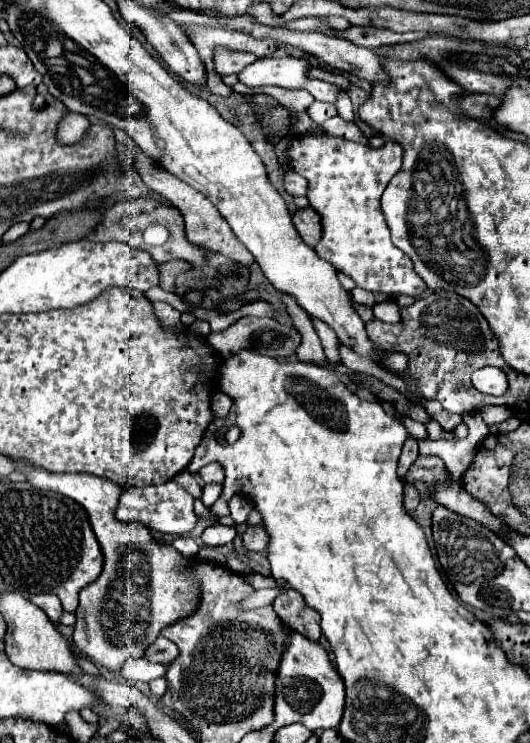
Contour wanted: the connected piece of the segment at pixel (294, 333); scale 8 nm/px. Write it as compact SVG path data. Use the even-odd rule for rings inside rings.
M244 316L240 318L236 324L232 324L230 328L226 328L224 332L210 332L208 334L208 342L212 348L216 348L220 354L224 354L226 358L230 354L236 354L238 350L242 348L248 348L248 350L254 350L258 354L264 354L264 356L272 356L272 358L286 358L290 354L296 352L296 348L302 344L302 336L296 328L292 326L286 326L282 322L278 322L276 318L256 318L256 316Z

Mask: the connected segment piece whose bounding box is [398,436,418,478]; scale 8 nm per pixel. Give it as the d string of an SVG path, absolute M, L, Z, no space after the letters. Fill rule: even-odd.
M408 438L404 442L404 448L402 448L402 454L400 454L400 460L398 460L398 474L400 478L406 474L406 470L412 466L412 462L418 458L418 442L416 438Z

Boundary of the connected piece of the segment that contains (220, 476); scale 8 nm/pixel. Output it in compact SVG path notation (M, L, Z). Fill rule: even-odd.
M212 462L204 468L200 468L198 474L204 482L224 482L224 472L222 472L222 466L218 462Z

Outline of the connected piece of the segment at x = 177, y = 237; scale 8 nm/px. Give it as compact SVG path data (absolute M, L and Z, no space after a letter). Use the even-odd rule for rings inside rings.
M152 194L152 196L144 196L144 198L138 198L138 200L126 200L126 202L118 202L114 206L108 208L108 212L104 214L102 218L102 224L96 228L94 234L88 236L90 240L96 240L96 242L106 242L106 240L116 240L116 242L124 242L132 248L142 248L142 250L148 250L152 254L152 258L156 262L170 262L170 260L186 260L190 262L194 268L208 268L209 259L206 254L201 251L198 246L186 242L184 238L184 220L182 220L182 214L170 206L162 196L158 194ZM148 226L164 226L168 230L168 240L162 244L162 246L146 246L144 240L142 240L142 234Z

